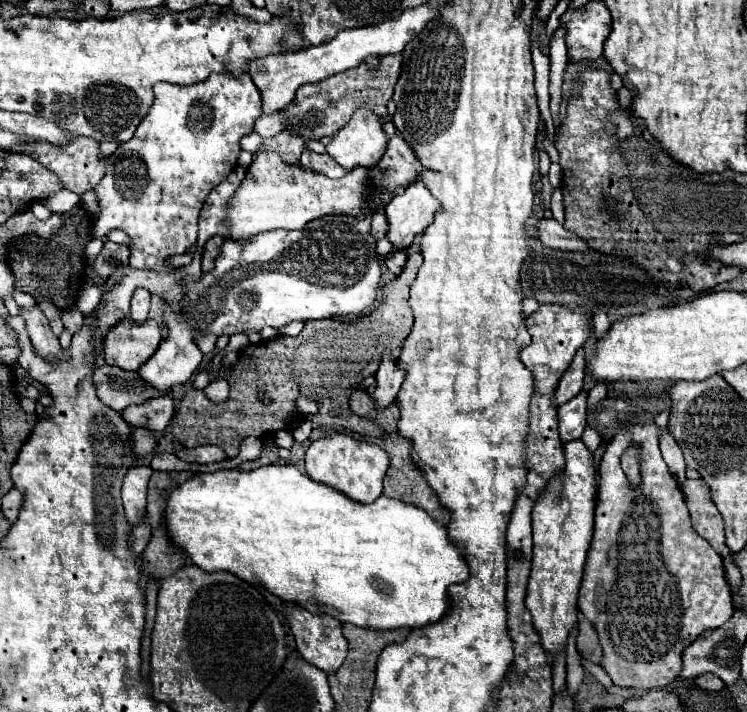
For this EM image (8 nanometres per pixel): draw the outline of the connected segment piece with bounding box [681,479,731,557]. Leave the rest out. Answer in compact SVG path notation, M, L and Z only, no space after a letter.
M687 479L681 485L681 491L685 495L685 503L687 509L691 513L691 521L693 521L693 529L699 531L701 537L705 537L711 547L715 547L719 551L719 555L729 555L731 551L727 551L725 545L725 525L723 525L723 517L719 515L713 499L711 499L711 491L707 487L707 483L703 479Z

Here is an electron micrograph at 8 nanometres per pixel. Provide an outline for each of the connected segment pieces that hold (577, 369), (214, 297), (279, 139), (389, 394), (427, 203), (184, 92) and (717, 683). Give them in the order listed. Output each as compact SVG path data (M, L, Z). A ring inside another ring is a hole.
M579 349L575 353L569 369L559 379L559 385L551 397L551 405L559 407L559 405L571 401L573 397L577 397L583 387L583 375L585 375L585 351Z
M367 213L363 219L351 215L327 215L315 221L309 221L305 229L297 231L267 231L255 235L247 243L235 243L225 239L219 249L219 257L215 261L215 269L209 275L203 275L199 281L193 283L191 277L185 279L187 295L185 303L181 303L181 317L175 315L165 305L165 323L169 327L167 339L159 345L159 351L139 367L137 375L153 389L167 391L175 385L185 383L193 371L199 367L203 353L193 343L191 329L197 327L201 331L209 331L215 335L233 335L261 331L263 327L281 329L291 321L309 321L309 319L327 319L339 315L361 315L369 309L377 299L377 289L381 281L381 259L377 255L377 239L371 235L371 219L373 213Z
M281 131L279 135L275 135L271 139L265 139L263 143L265 143L265 147L261 151L279 151L281 157L287 163L299 161L301 151L305 149L303 137L297 135L297 133L293 133L293 131Z
M391 351L383 353L383 361L381 361L379 371L377 371L375 377L377 377L377 389L373 393L375 405L377 407L387 407L389 403L395 401L395 397L397 397L397 393L401 389L401 383L405 379L405 371L391 357Z
M415 181L405 191L399 191L393 201L385 207L389 221L387 237L395 249L407 249L415 235L423 233L431 223L441 203L429 195L423 181Z
M229 71L209 75L209 79L193 85L171 85L157 83L153 87L155 99L149 113L135 129L133 139L121 143L117 151L105 159L105 175L95 187L99 199L97 233L107 235L113 229L121 229L131 237L131 261L133 269L167 271L171 269L165 261L171 255L185 253L195 243L197 219L209 191L227 179L235 169L239 157L239 141L247 133L255 131L255 121L263 113L261 91L251 81L249 73L237 77Z
M715 673L699 675L695 681L697 681L697 685L699 685L701 689L705 689L705 691L721 691L721 689L723 689L723 681L721 681L721 677L715 675Z

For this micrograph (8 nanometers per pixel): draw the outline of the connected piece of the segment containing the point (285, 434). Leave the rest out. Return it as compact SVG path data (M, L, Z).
M279 429L275 433L275 443L279 447L285 447L285 449L291 449L293 447L293 433L289 429Z

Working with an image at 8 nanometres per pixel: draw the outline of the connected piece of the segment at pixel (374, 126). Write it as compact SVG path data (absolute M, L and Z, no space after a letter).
M359 107L351 121L333 135L327 145L327 153L345 169L353 169L357 165L373 167L383 155L385 145L387 135L379 117L373 111Z

